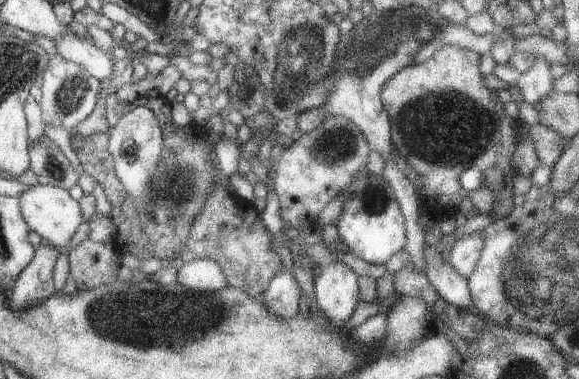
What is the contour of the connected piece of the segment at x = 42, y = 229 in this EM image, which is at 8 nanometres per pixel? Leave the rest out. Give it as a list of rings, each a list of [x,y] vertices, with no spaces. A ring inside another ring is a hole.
[[[41,184],[27,187],[17,199],[29,229],[61,248],[69,244],[79,225],[85,222],[80,204],[72,199],[67,190],[60,187]]]

